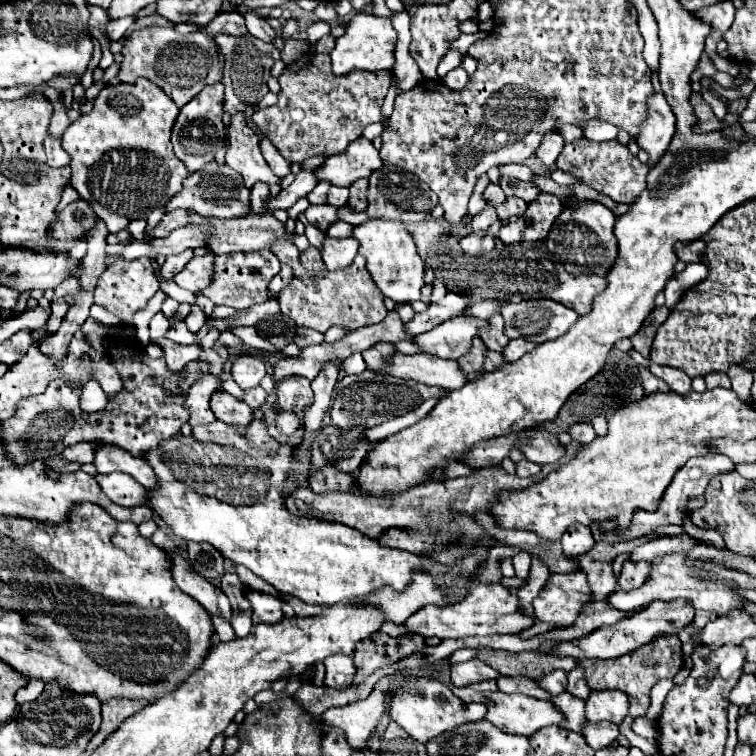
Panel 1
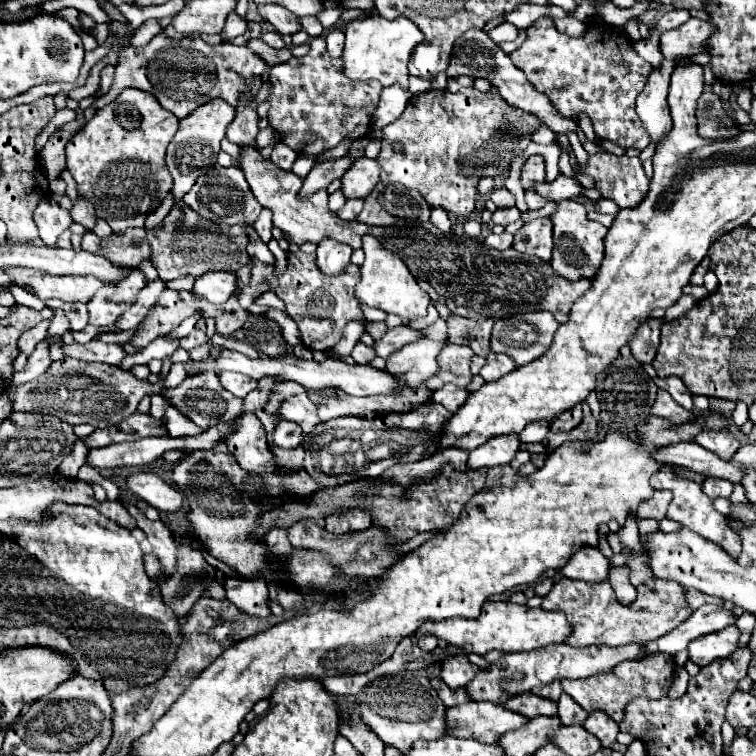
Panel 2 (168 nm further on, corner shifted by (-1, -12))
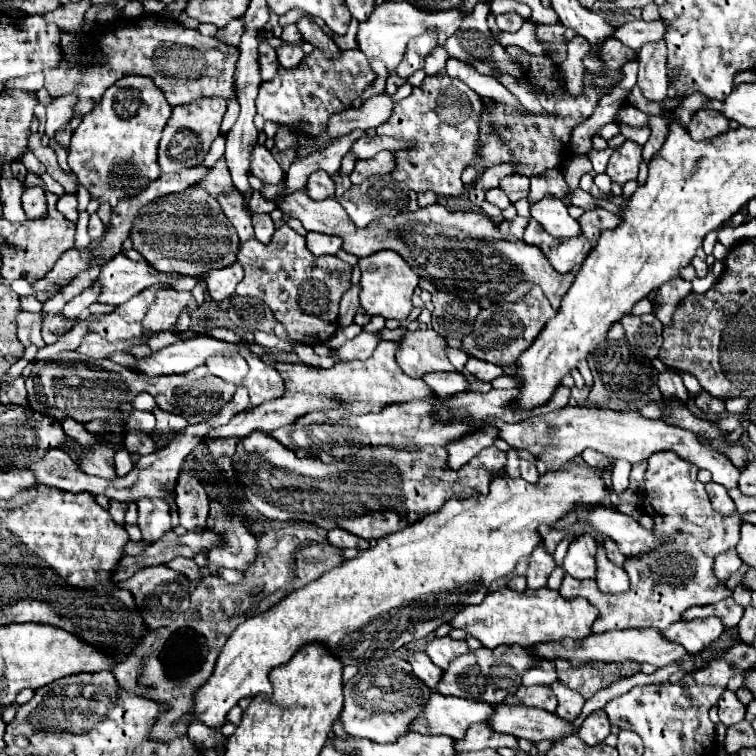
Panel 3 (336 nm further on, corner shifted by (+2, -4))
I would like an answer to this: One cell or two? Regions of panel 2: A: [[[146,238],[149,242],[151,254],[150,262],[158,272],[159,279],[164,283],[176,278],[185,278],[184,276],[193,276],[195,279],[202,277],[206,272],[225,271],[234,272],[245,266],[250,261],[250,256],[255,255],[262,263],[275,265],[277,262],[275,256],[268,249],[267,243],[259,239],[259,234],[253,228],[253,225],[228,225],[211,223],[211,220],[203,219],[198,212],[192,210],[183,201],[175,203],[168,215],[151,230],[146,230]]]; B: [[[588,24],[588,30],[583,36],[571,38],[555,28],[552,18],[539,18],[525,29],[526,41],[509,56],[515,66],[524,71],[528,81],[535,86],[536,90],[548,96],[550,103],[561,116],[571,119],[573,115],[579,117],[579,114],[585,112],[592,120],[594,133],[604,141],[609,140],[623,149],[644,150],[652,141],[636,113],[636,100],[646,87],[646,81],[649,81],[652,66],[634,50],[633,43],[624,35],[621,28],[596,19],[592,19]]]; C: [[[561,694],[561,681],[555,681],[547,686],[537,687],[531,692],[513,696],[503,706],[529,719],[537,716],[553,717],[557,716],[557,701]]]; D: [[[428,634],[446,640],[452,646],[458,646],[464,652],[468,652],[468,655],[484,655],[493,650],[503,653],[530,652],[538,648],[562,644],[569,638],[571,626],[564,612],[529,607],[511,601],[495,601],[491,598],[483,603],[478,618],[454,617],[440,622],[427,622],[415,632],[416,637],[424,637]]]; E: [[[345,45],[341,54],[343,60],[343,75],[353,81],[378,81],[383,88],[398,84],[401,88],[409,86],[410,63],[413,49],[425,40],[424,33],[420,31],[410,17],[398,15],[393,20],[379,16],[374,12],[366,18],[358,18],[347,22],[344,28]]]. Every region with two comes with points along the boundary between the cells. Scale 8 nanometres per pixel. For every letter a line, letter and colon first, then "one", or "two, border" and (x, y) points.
A: two, border (242, 225), (243, 232), (247, 236), (248, 241), (245, 249), (249, 256)
B: one
C: two, border (532, 692), (542, 697), (548, 697), (556, 702)
D: one
E: one

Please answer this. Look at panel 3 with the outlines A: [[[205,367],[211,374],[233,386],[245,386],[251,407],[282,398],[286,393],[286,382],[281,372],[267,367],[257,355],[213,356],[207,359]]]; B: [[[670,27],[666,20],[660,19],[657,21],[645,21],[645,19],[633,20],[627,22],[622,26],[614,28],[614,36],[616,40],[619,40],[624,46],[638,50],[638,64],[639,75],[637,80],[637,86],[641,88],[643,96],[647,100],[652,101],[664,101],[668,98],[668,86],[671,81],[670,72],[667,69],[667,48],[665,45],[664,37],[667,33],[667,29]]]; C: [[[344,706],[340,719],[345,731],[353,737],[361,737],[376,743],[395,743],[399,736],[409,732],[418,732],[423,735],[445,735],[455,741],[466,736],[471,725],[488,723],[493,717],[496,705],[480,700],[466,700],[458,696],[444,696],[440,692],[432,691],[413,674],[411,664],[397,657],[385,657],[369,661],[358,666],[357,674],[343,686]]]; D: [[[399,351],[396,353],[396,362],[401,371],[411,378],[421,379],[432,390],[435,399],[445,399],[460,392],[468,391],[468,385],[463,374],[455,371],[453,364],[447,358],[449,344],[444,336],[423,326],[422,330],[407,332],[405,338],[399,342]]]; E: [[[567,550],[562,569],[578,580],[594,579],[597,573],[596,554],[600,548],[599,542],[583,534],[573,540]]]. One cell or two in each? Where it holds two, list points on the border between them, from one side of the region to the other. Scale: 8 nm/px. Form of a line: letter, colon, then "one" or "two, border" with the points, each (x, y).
A: two, border (245, 355), (244, 360), (248, 366), (248, 371), (242, 382), (243, 384)
B: two, border (663, 39), (645, 43), (638, 51)
C: two, border (432, 691), (426, 702), (425, 710), (413, 723), (412, 730)
D: two, border (454, 371), (428, 371), (419, 378)
E: one

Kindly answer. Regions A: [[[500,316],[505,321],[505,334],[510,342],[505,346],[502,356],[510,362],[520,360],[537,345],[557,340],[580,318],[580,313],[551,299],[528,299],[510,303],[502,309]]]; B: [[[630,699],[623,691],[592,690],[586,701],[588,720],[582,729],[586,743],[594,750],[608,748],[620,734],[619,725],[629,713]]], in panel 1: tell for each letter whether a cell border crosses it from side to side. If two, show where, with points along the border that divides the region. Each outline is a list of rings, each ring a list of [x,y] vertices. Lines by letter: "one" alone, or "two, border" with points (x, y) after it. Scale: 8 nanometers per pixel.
A: two, border (510, 339), (522, 337), (537, 344)
B: two, border (588, 722), (607, 720), (618, 725)

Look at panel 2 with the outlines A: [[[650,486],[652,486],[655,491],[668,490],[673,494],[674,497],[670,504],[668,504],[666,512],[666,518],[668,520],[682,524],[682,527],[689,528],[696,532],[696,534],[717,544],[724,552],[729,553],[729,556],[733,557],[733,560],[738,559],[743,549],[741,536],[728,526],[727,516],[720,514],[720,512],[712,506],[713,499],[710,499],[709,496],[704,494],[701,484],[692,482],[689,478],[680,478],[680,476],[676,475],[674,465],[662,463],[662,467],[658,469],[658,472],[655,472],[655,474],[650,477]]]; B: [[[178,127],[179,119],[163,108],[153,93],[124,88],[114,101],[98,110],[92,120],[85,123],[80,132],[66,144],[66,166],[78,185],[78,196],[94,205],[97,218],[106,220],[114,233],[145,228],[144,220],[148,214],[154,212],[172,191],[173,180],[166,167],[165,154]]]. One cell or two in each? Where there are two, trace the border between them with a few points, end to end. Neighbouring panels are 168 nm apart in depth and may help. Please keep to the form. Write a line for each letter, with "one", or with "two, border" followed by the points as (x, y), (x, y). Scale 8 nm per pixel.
A: one
B: one

